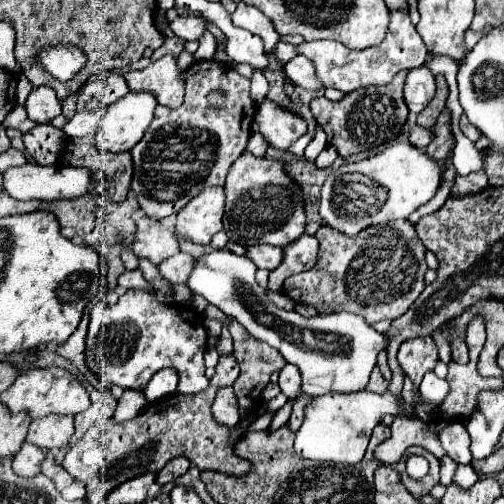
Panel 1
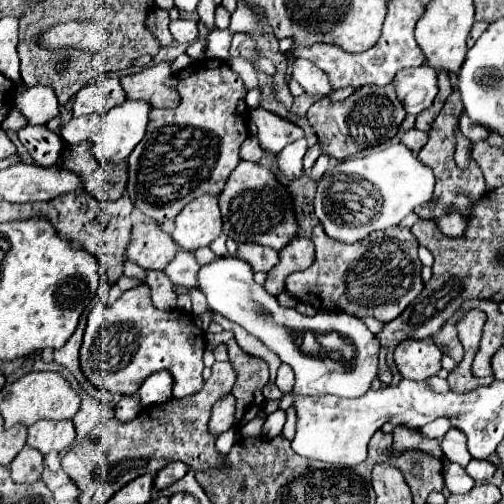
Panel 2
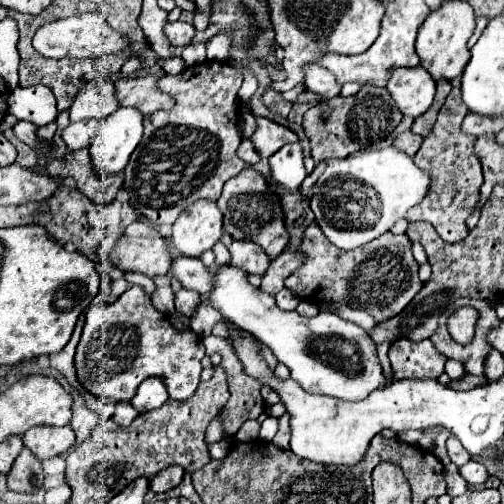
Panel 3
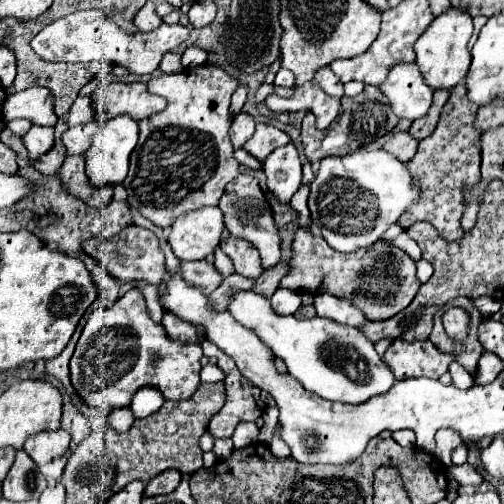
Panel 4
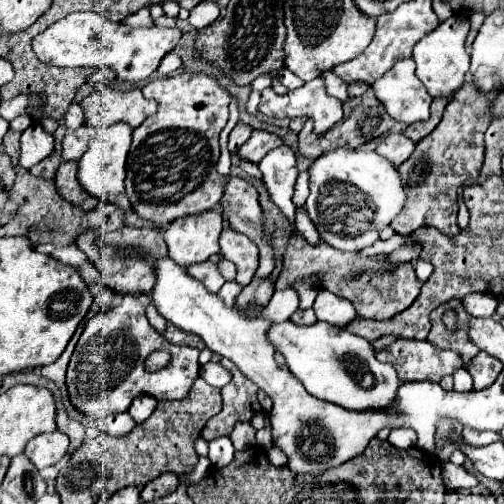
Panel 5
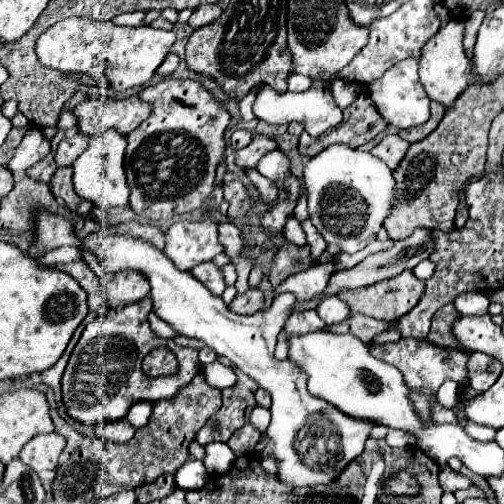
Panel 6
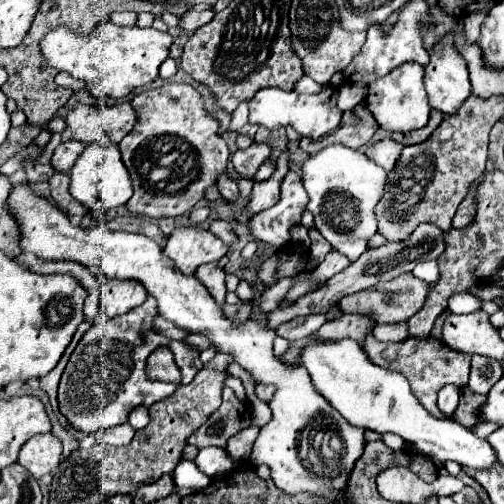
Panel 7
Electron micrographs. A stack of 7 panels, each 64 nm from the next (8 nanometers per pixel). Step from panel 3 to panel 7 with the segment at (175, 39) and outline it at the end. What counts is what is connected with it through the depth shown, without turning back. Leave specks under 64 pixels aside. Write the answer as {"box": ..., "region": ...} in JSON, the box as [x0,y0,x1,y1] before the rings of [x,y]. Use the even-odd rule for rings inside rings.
{"box":[40,20,172,100],"region":[[[106,20],[86,36],[78,36],[76,32],[60,26],[48,32],[40,46],[50,66],[68,72],[76,80],[84,80],[88,90],[102,100],[124,98],[130,92],[152,84],[158,78],[160,64],[168,58],[172,36],[168,32],[158,32],[152,26],[116,26]]]}

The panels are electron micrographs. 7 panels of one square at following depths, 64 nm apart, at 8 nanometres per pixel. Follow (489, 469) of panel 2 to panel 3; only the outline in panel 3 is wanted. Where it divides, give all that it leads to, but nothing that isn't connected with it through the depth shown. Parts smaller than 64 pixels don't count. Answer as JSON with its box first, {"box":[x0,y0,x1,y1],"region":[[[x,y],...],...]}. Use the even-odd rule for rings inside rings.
{"box":[458,462,488,486],"region":[[[468,462],[468,464],[460,466],[460,468],[458,468],[458,472],[460,472],[460,476],[462,476],[470,486],[484,484],[484,482],[486,482],[486,478],[488,478],[486,468],[484,468],[482,464],[478,464],[478,462]]]}

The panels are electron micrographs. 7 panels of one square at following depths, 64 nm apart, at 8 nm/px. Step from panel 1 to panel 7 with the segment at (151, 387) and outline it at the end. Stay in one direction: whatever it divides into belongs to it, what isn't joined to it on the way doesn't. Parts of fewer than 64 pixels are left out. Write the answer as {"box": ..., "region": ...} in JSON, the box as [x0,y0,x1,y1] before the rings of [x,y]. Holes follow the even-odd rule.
{"box":[128,406,148,430],"region":[[[138,406],[130,412],[128,416],[128,424],[134,428],[134,430],[142,430],[146,424],[148,424],[148,410],[144,406]]]}

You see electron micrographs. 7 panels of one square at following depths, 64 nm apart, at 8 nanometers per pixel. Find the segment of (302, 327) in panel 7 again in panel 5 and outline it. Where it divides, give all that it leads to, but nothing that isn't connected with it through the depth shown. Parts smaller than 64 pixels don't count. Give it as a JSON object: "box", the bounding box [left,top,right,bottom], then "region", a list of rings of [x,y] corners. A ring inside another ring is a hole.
{"box":[290,308,316,324],"region":[[[310,308],[310,310],[298,310],[292,318],[290,318],[292,322],[296,322],[296,324],[314,324],[316,322],[316,314],[314,314],[314,310]]]}

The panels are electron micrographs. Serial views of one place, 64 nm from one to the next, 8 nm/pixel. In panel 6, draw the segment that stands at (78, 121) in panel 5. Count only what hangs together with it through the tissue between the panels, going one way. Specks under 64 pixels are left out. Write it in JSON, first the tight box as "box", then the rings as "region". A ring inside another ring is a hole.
{"box":[56,112,76,130],"region":[[[62,112],[56,128],[58,130],[76,130],[76,116],[72,112]]]}

